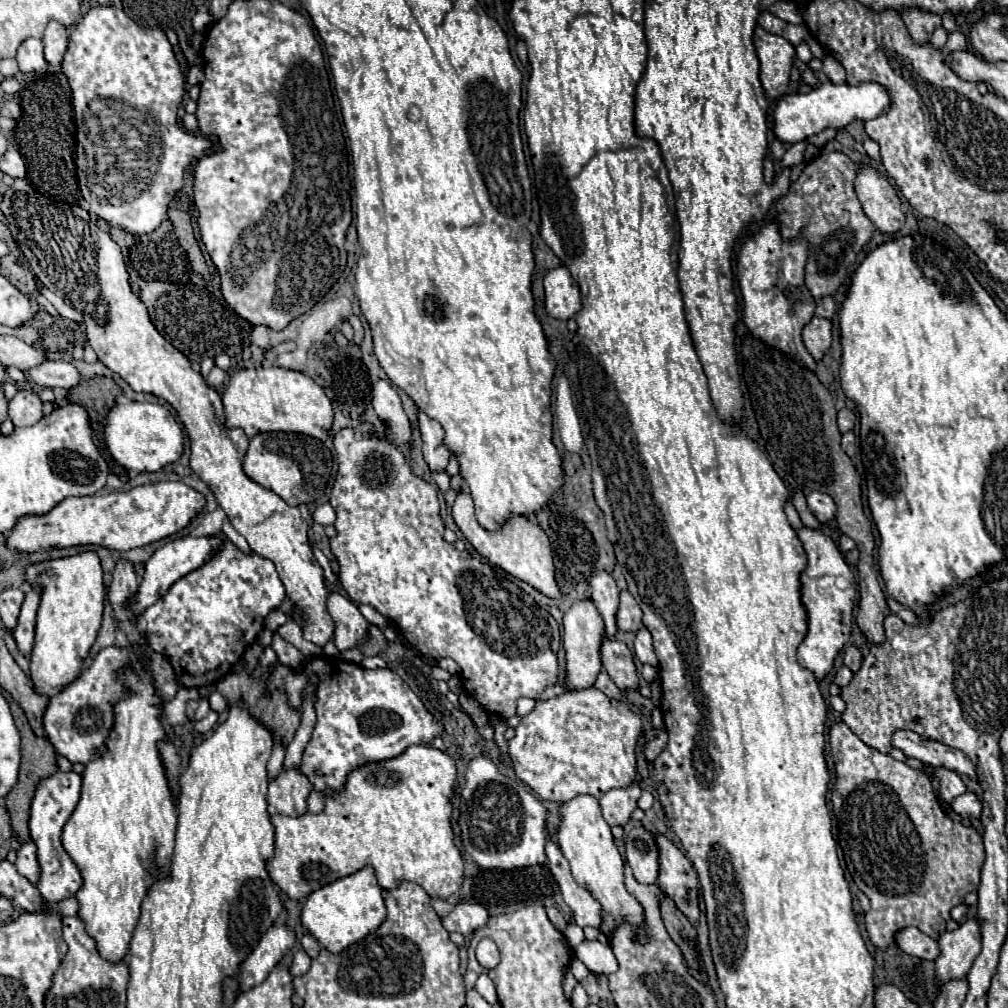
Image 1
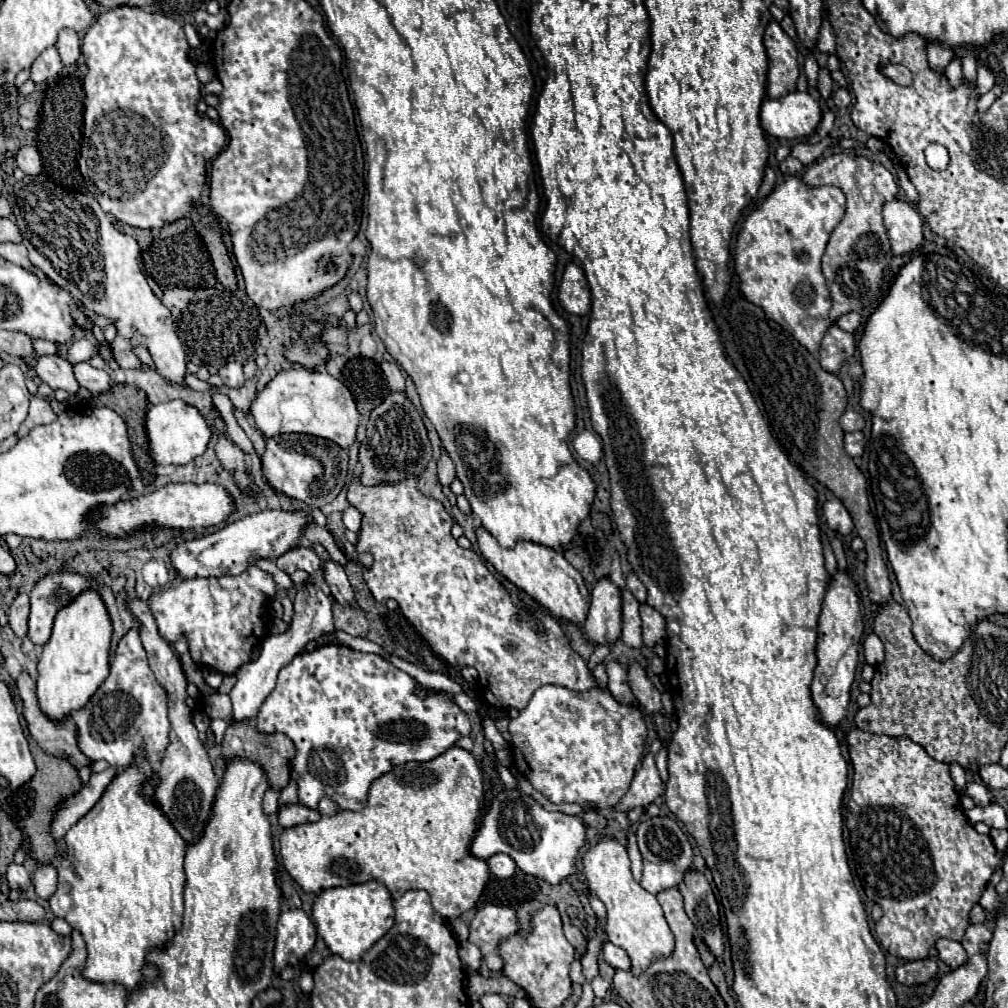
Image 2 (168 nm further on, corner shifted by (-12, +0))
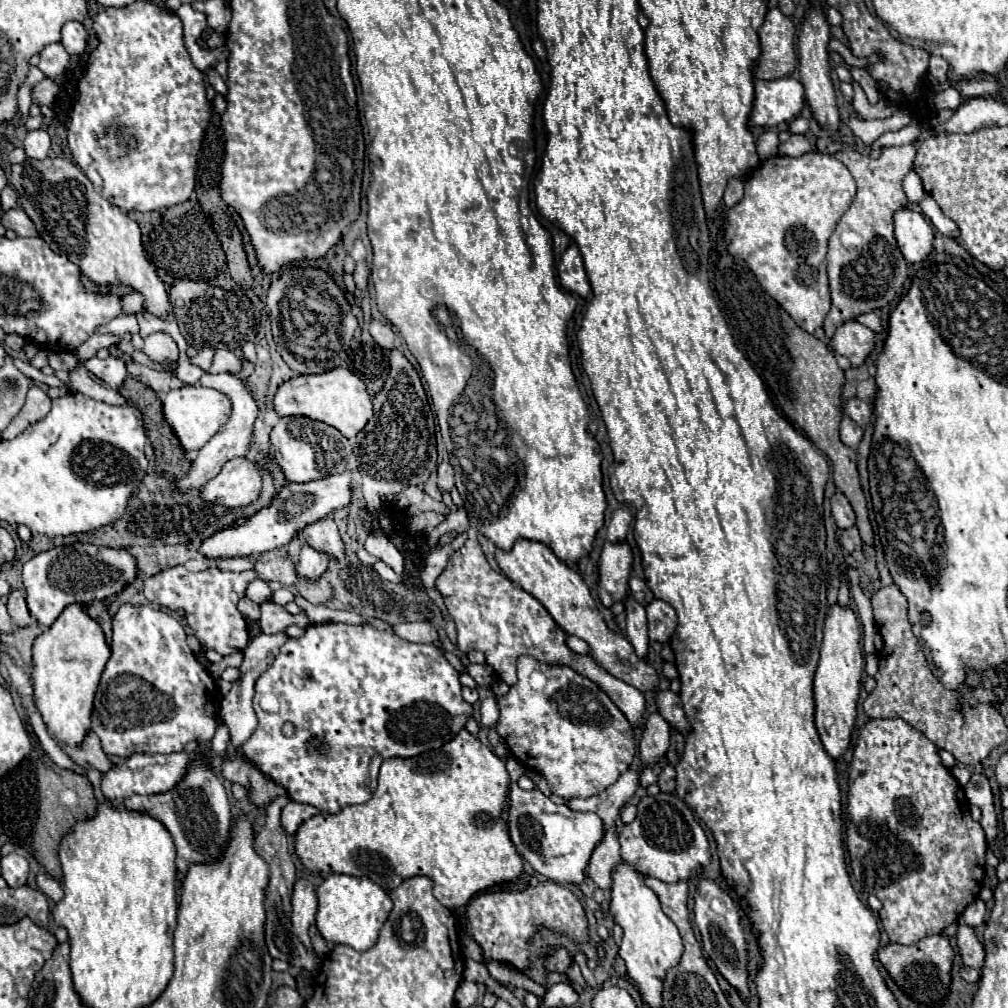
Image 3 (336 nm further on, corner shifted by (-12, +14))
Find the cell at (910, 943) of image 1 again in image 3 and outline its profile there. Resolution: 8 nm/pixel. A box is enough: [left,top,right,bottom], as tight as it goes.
[957,925,985,969]

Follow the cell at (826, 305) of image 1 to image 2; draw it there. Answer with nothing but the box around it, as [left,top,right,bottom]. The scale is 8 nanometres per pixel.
[837,311,861,331]

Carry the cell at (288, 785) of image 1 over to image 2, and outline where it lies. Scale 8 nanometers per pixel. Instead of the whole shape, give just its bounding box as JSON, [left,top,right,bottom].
[279,803,321,827]

